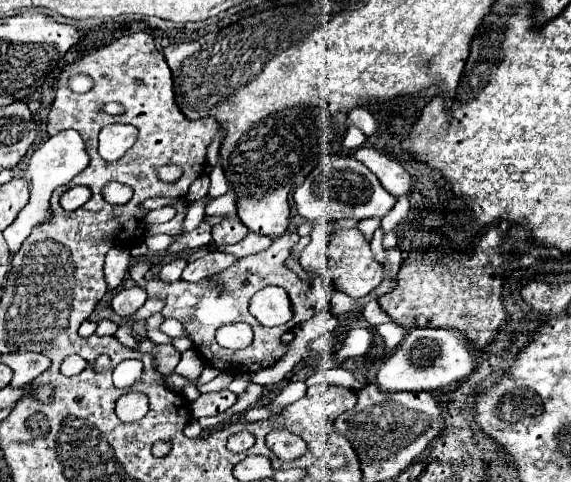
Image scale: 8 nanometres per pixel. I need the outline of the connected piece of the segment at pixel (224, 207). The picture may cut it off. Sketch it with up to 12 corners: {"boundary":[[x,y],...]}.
{"boundary":[[236,191],[210,199],[206,215],[238,217]]}

